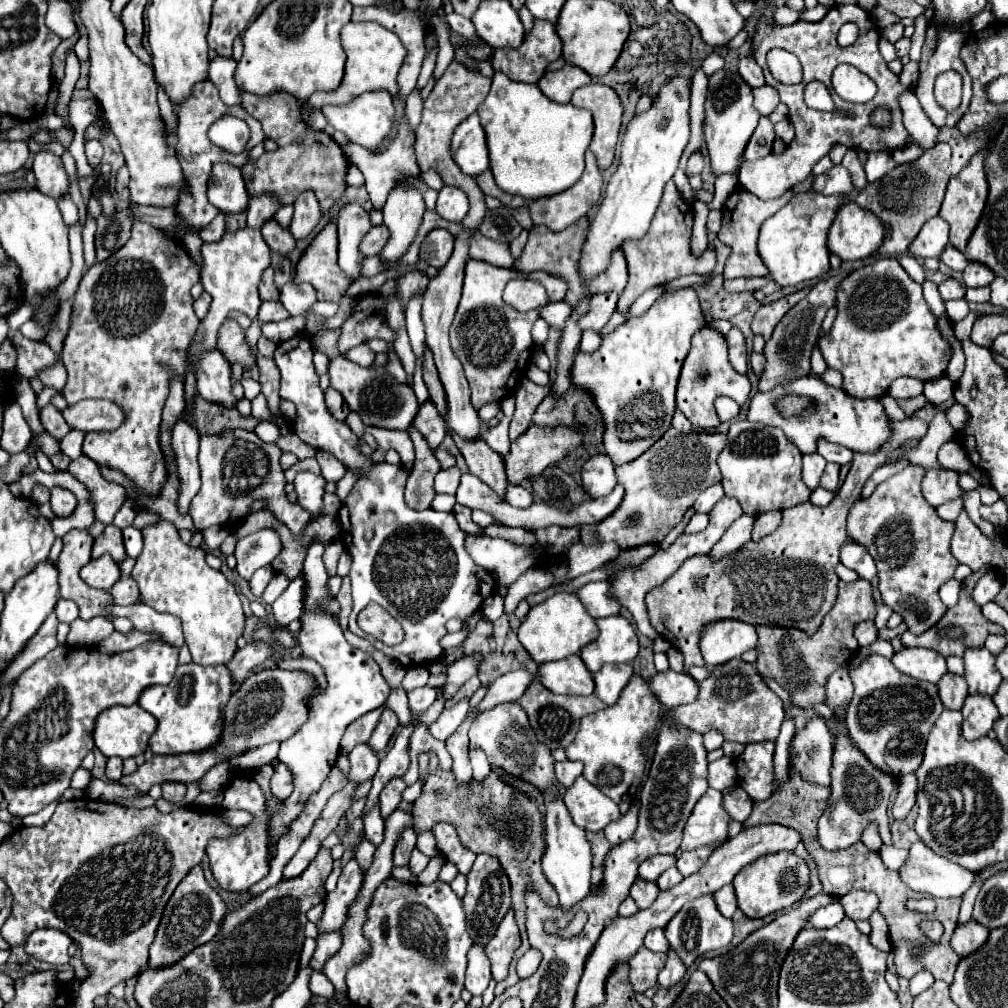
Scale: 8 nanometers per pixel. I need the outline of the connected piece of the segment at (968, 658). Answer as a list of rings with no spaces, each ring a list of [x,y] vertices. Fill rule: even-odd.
[[[986,647],[964,651],[964,679],[970,693],[996,693],[1002,677],[994,667],[994,655]]]

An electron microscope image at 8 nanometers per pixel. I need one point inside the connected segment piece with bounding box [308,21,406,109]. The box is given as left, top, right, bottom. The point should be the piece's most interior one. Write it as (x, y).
(375, 54)

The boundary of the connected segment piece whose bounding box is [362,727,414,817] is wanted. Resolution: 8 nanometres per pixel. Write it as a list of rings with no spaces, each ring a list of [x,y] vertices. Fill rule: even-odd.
[[[414,727],[402,729],[398,739],[396,739],[396,743],[394,743],[394,747],[390,749],[390,753],[380,761],[380,767],[378,767],[376,775],[372,777],[372,789],[370,789],[368,797],[366,797],[366,807],[362,811],[362,817],[366,817],[366,813],[372,809],[372,805],[376,805],[382,787],[394,775],[402,777],[406,773],[406,769],[408,769],[408,737],[410,737],[412,731],[414,731]]]

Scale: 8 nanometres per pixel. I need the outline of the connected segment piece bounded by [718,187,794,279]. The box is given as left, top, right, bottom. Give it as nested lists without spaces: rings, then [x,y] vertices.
[[[734,189],[734,193],[728,197],[728,201],[722,207],[722,229],[718,233],[720,241],[728,241],[732,253],[724,265],[724,279],[736,279],[736,277],[764,277],[768,275],[768,269],[764,267],[762,259],[758,257],[758,249],[756,249],[756,239],[758,239],[758,231],[764,219],[772,217],[774,213],[778,213],[792,197],[794,193],[788,191],[784,193],[780,199],[772,199],[772,201],[760,201],[756,199],[752,193],[744,191],[744,189]]]

